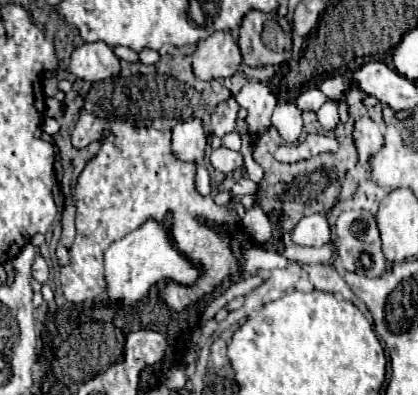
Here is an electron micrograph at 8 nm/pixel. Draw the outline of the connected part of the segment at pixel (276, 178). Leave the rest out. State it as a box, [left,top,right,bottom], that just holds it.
[253,133,357,233]

